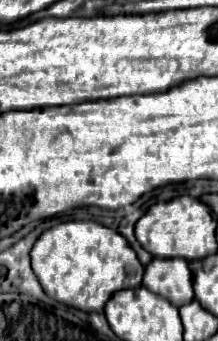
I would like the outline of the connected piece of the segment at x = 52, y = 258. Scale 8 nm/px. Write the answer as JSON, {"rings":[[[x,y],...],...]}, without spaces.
{"rings":[[[66,221],[46,229],[32,247],[32,269],[44,293],[86,313],[102,313],[108,299],[120,289],[142,285],[144,267],[120,233],[94,221]]]}

